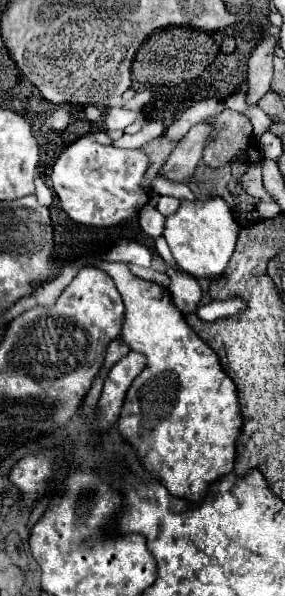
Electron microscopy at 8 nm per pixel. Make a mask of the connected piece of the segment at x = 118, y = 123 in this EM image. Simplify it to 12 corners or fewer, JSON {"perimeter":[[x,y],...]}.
{"perimeter":[[110,109],[104,127],[106,131],[124,129],[140,117],[140,113]]}

